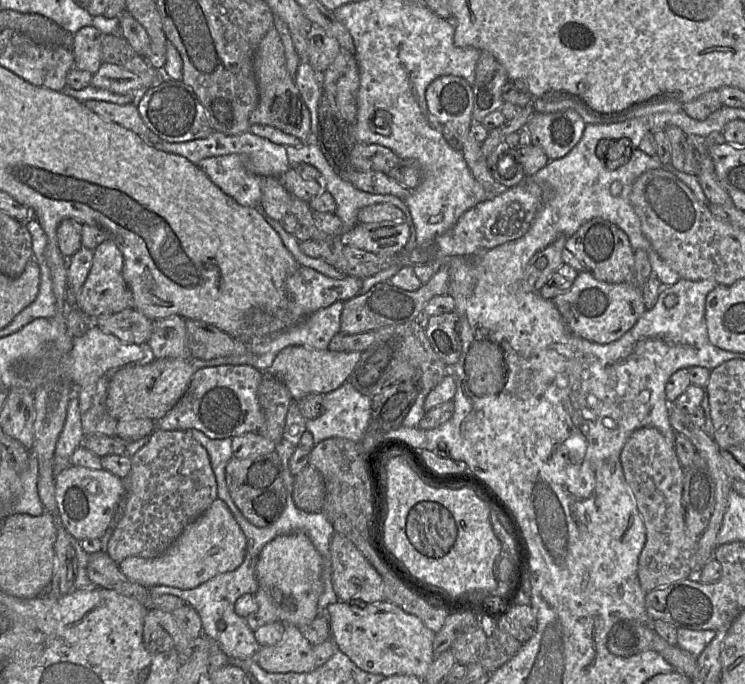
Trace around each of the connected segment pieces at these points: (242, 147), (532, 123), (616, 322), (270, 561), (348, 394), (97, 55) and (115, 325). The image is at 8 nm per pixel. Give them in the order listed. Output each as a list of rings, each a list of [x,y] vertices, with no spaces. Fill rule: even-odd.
[[[214,130],[206,138],[178,143],[166,142],[160,138],[159,144],[156,146],[151,145],[158,150],[184,156],[196,165],[204,158],[238,154],[245,168],[250,173],[262,177],[283,176],[290,169],[290,163],[284,145],[273,143],[249,131],[237,135],[226,135]]]
[[[572,109],[553,113],[534,113],[526,127],[533,146],[544,151],[550,160],[567,155],[580,141],[586,123]]]
[[[636,250],[634,255],[636,282],[620,284],[607,283],[597,280],[590,273],[579,272],[573,285],[567,291],[552,299],[572,333],[598,344],[608,344],[621,338],[647,311],[643,299],[642,287],[654,275],[648,253],[644,250]]]
[[[304,533],[281,535],[262,549],[257,565],[258,589],[254,593],[258,609],[246,617],[248,626],[256,631],[275,621],[297,627],[312,622],[319,614],[318,599],[323,591],[322,558]]]
[[[350,381],[324,395],[324,413],[315,419],[306,419],[300,412],[296,401],[292,401],[286,415],[283,437],[294,446],[298,446],[302,434],[308,430],[313,435],[314,444],[332,438],[340,437],[355,443],[361,441],[369,427],[372,409],[371,398],[361,394]]]
[[[91,26],[83,27],[74,34],[74,68],[93,75],[99,70],[103,64],[101,37],[102,33]]]
[[[133,308],[93,319],[102,331],[127,343],[146,344],[153,329],[153,320]]]

